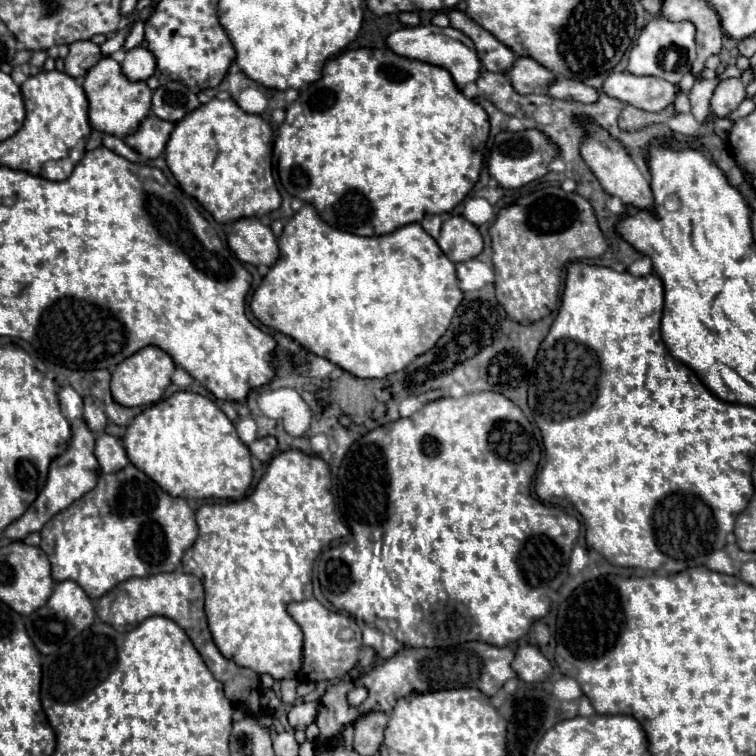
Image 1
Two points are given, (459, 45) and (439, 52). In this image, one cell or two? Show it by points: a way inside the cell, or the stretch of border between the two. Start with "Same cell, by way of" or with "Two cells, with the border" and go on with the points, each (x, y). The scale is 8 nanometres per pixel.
Same cell, by way of (449, 51)

